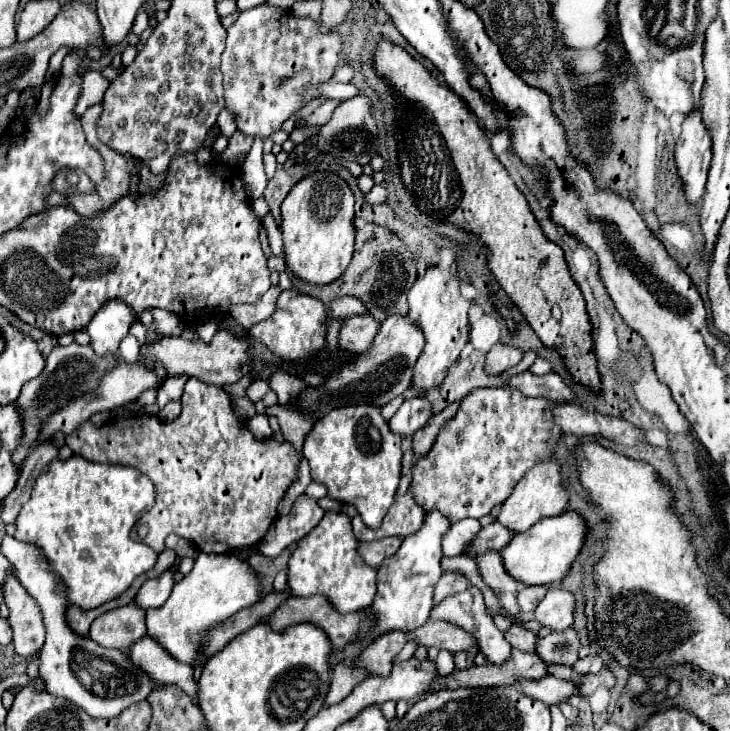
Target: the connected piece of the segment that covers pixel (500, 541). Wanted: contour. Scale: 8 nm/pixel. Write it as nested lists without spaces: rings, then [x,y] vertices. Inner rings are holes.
[[[494,521],[494,523],[490,523],[478,531],[478,535],[464,549],[464,555],[476,557],[476,555],[486,553],[490,549],[500,551],[500,547],[504,547],[508,543],[508,539],[512,539],[512,535],[514,533],[510,533],[506,527],[502,527],[498,521]]]

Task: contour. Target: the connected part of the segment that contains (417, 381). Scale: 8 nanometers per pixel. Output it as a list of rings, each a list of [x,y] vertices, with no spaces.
[[[428,267],[424,277],[416,279],[412,289],[408,291],[408,305],[410,305],[408,317],[412,319],[414,325],[418,325],[418,329],[424,333],[424,339],[426,339],[426,345],[424,345],[424,349],[414,365],[414,373],[412,373],[412,387],[418,393],[440,387],[440,383],[448,375],[448,369],[452,367],[452,363],[458,359],[464,345],[468,343],[468,331],[470,331],[468,309],[470,309],[472,301],[464,299],[460,295],[462,279],[464,277],[460,277],[460,275],[456,275],[456,277],[446,275],[444,269],[440,269],[440,267]]]

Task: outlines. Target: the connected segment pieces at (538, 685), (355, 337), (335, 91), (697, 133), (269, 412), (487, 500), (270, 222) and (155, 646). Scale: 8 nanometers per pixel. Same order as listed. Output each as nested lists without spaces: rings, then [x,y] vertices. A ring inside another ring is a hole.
[[[544,677],[540,681],[520,679],[518,685],[524,695],[528,695],[532,699],[540,699],[548,705],[558,705],[560,701],[568,701],[572,695],[576,695],[574,683],[568,683],[568,681],[556,679],[556,677]]]
[[[350,315],[338,331],[338,347],[350,353],[364,353],[372,345],[378,327],[372,315]]]
[[[334,79],[330,81],[324,81],[320,83],[318,87],[318,99],[336,99],[336,101],[342,101],[342,99],[348,99],[348,97],[354,97],[358,93],[358,89],[352,85],[352,83],[338,83]]]
[[[694,111],[684,119],[682,133],[676,141],[674,163],[680,177],[684,197],[696,205],[704,195],[704,179],[708,175],[708,163],[712,161],[712,139],[700,119],[700,111]]]
[[[274,405],[267,407],[265,410],[267,416],[276,416],[280,421],[280,429],[282,429],[282,435],[284,439],[292,441],[292,445],[300,451],[302,449],[302,443],[304,443],[304,437],[310,433],[312,425],[314,425],[314,419],[300,413],[294,405]]]
[[[476,387],[472,389],[458,407],[454,419],[442,425],[432,449],[416,459],[414,475],[408,493],[412,499],[428,513],[440,511],[450,523],[462,521],[466,517],[480,519],[492,511],[492,507],[504,503],[516,483],[524,477],[534,463],[550,459],[554,455],[556,443],[562,437],[562,431],[550,417],[550,401],[548,399],[534,399],[520,395],[520,391],[510,387]]]
[[[272,215],[264,217],[264,227],[268,231],[268,243],[270,243],[272,255],[282,257],[282,233],[280,233],[280,227],[276,225],[276,221],[274,221]]]
[[[152,637],[136,641],[128,655],[132,655],[132,659],[136,659],[136,663],[140,663],[140,667],[144,667],[144,671],[148,671],[148,675],[152,675],[156,683],[176,683],[196,701],[198,685],[192,679],[192,667],[174,659]]]

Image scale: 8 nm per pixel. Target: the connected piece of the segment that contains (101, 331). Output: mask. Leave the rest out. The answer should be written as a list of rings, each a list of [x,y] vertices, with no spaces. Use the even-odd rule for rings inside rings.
[[[120,301],[106,303],[88,325],[90,335],[90,347],[98,357],[104,357],[108,353],[116,353],[120,347],[120,341],[128,335],[130,323],[136,321],[136,315],[128,311]]]

